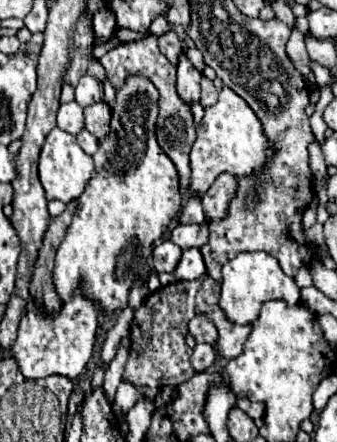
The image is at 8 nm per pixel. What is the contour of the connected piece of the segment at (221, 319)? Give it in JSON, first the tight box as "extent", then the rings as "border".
{"extent":[206,303,252,361],"border":[[[206,303],[206,317],[218,329],[219,338],[216,342],[218,354],[224,359],[228,359],[228,361],[238,357],[242,353],[242,349],[244,349],[244,341],[248,339],[252,327],[250,325],[234,325],[234,323],[230,323],[216,303],[212,303],[212,305]]]}

